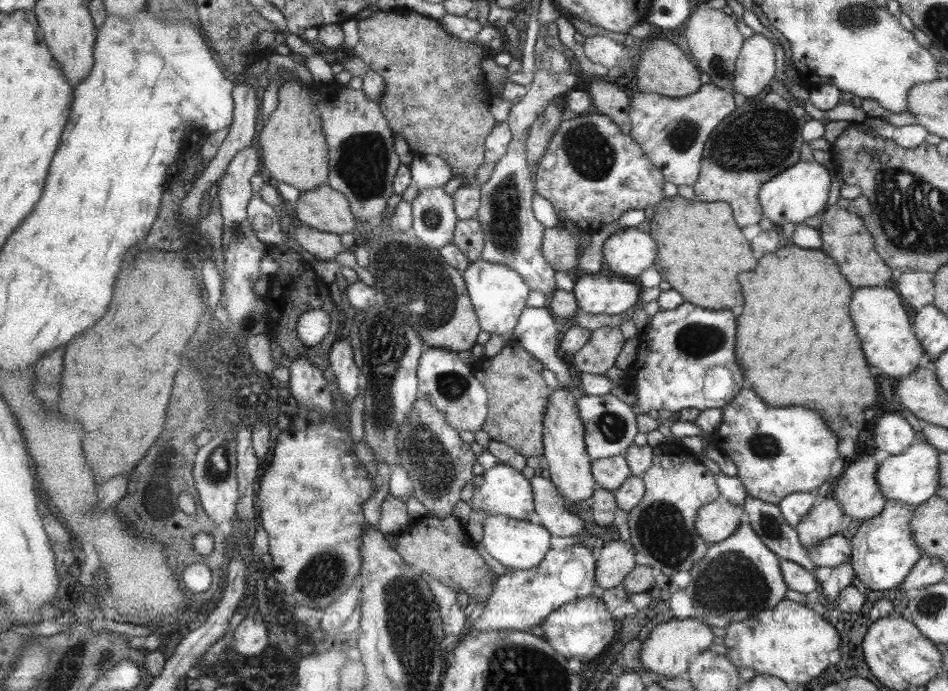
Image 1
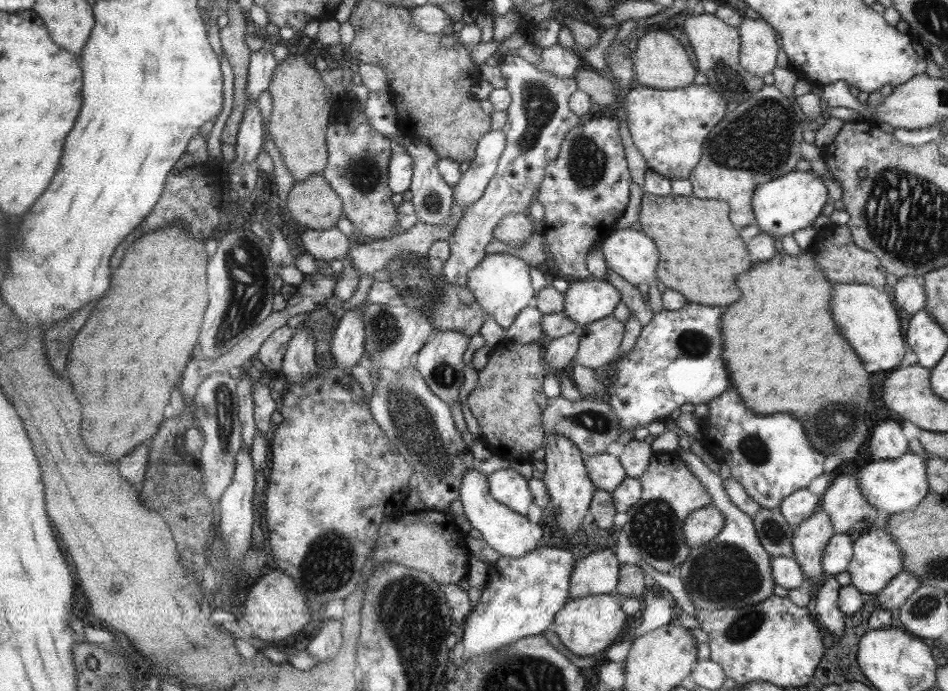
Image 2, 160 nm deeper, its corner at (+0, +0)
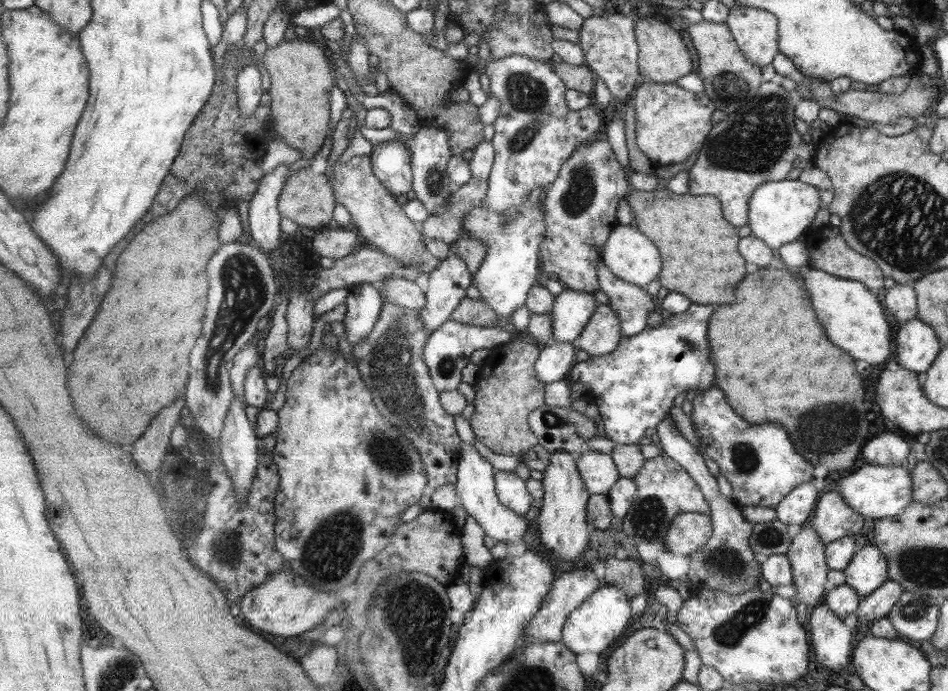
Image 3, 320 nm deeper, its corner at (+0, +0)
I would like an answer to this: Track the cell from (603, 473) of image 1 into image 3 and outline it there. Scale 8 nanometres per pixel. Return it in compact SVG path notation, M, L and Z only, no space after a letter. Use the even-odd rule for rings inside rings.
M582 452L576 460L576 469L590 495L606 495L619 480L616 464L598 452Z

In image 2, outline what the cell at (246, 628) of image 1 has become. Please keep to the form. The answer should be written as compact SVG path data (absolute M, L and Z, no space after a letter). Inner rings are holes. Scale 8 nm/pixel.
M274 569L250 583L239 617L249 624L257 638L276 642L299 632L303 626L311 623L312 615L305 608L305 602L305 596L293 579L279 569Z

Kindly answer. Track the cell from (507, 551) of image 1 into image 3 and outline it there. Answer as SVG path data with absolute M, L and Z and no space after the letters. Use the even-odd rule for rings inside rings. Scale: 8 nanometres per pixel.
M460 442L460 453L457 455L456 495L465 512L472 516L485 536L495 538L499 542L513 542L525 535L527 524L523 516L518 516L501 503L496 492L493 492L493 468L491 464L477 454L473 445Z

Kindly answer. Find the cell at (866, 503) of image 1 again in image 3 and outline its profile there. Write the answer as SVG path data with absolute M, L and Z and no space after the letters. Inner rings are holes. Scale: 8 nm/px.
M822 491L807 524L816 528L823 545L857 534L863 517L844 502L839 491Z

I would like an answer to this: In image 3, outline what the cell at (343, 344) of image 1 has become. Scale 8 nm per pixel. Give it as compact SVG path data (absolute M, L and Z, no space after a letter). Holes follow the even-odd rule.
M362 282L347 288L344 306L346 313L342 320L350 346L358 343L371 330L382 307L382 296L376 284Z

